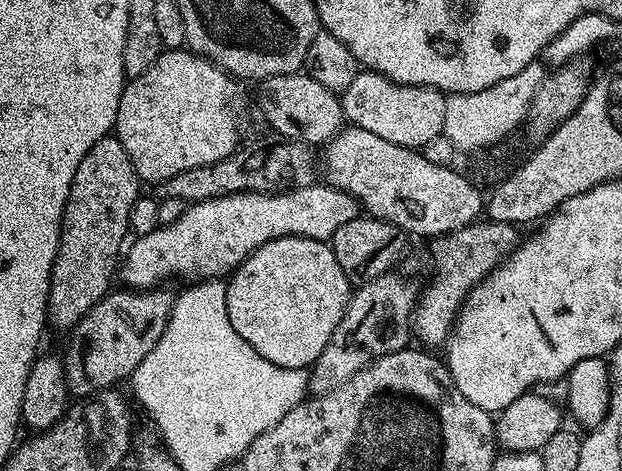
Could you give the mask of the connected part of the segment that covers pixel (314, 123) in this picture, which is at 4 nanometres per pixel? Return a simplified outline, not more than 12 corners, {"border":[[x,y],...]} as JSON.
{"border":[[307,72],[270,76],[260,110],[279,137],[323,144],[340,98]]}

